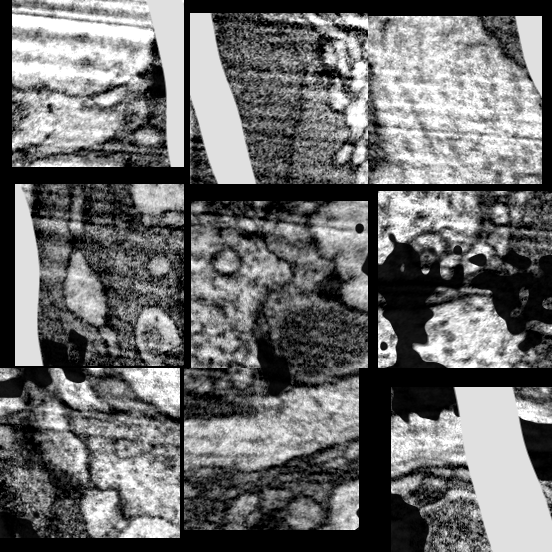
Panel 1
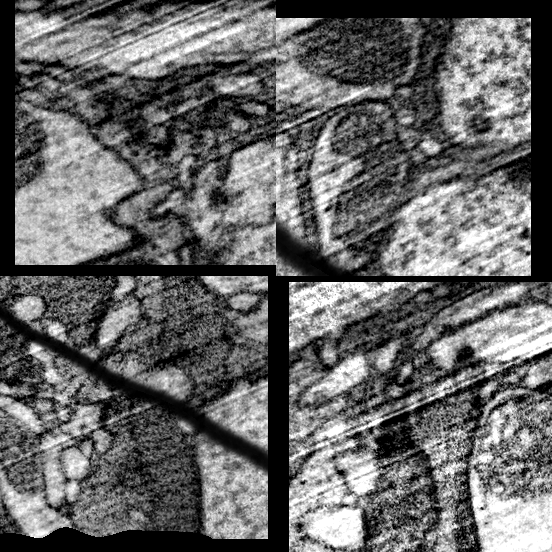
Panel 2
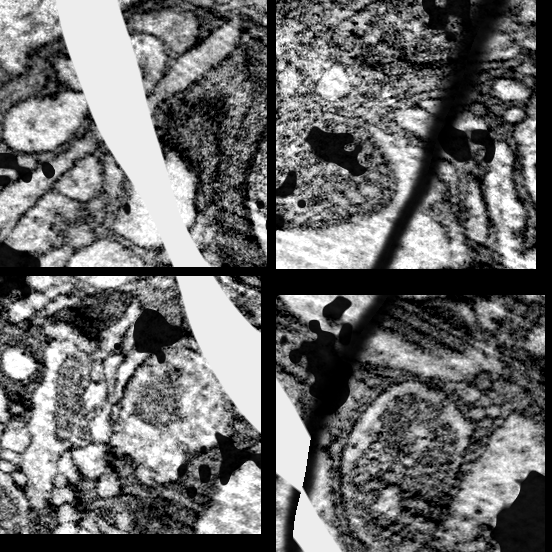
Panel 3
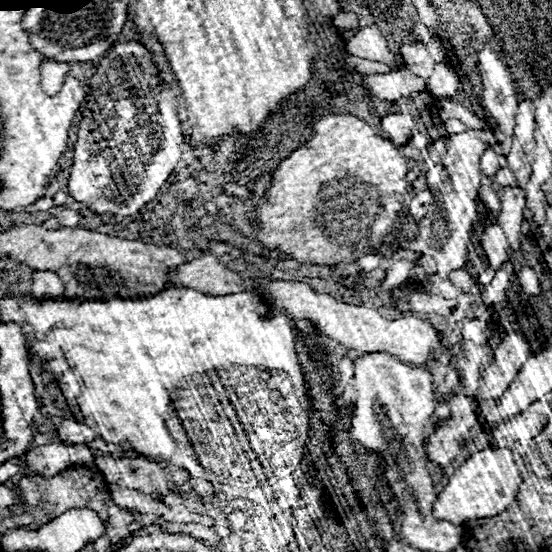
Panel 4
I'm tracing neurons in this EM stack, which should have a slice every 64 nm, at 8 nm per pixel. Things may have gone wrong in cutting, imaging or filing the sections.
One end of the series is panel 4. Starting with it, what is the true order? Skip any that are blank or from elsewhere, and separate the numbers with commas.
4, 3, 2, 1

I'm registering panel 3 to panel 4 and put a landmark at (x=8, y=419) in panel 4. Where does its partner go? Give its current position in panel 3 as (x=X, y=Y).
(x=511, y=167)

